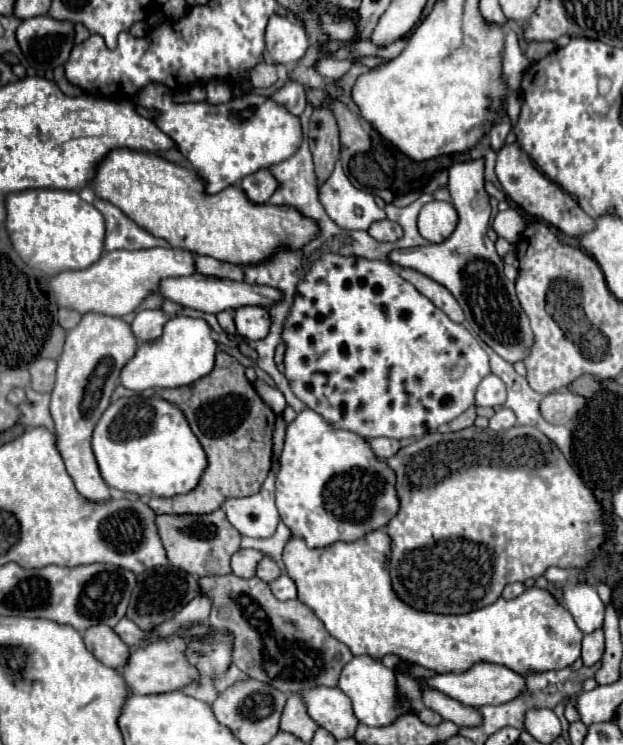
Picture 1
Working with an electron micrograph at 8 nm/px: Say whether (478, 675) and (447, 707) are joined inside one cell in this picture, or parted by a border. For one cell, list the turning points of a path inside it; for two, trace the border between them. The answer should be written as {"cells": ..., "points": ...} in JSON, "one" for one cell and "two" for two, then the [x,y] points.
{"cells":"two","points":[[425,680],[426,685],[431,688],[439,689],[439,692],[443,692],[443,694],[467,706],[474,706],[479,709]]}

